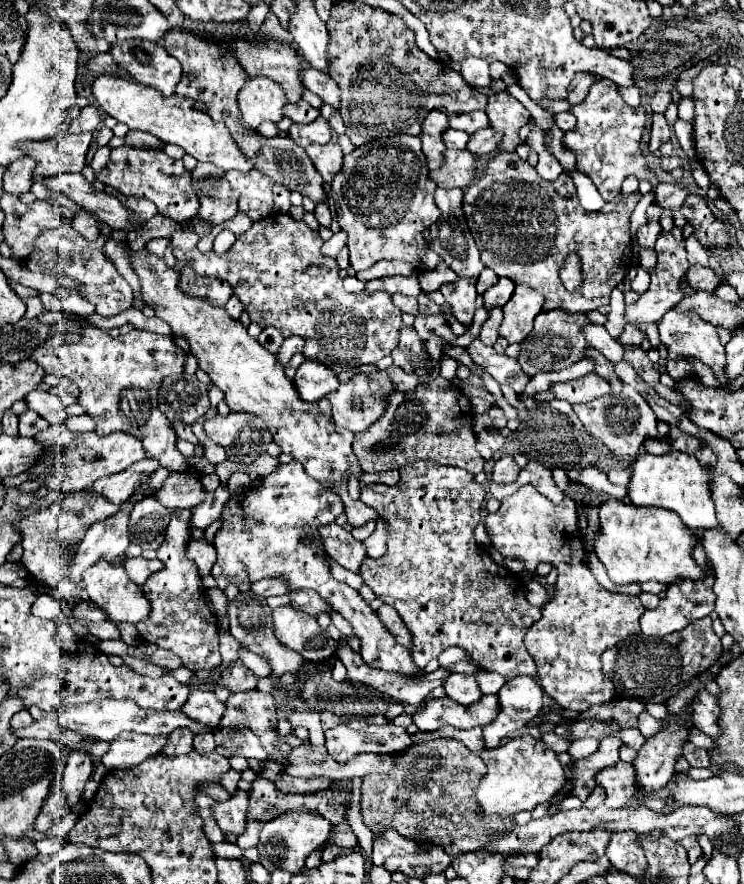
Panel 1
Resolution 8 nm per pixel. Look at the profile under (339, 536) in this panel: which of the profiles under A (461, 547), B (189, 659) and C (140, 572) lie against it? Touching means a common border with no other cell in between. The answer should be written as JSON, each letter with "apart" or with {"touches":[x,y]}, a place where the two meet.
{"A":{"touches":[360,565]},"B":"apart","C":"apart"}

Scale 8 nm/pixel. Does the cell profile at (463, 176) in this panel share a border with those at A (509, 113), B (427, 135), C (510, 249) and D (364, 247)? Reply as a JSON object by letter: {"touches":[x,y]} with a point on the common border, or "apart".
{"A":"apart","B":{"touches":[442,162]},"C":{"touches":[472,181]},"D":{"touches":[431,179]}}

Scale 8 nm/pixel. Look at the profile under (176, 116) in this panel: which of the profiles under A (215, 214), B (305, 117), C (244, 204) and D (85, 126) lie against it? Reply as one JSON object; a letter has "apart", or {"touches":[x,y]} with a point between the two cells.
{"A":{"touches":[213,164]},"B":"apart","C":{"touches":[236,169]},"D":{"touches":[99,108]}}

